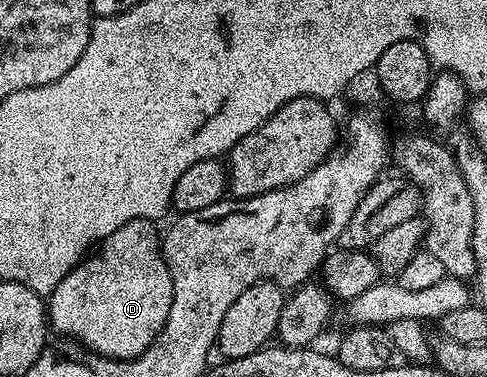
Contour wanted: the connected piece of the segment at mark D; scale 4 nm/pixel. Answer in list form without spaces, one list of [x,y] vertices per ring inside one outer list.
[[[151,220],[118,226],[58,282],[46,300],[46,319],[53,333],[61,332],[61,337],[115,360],[133,360],[154,343],[172,305],[172,275],[156,227]]]

